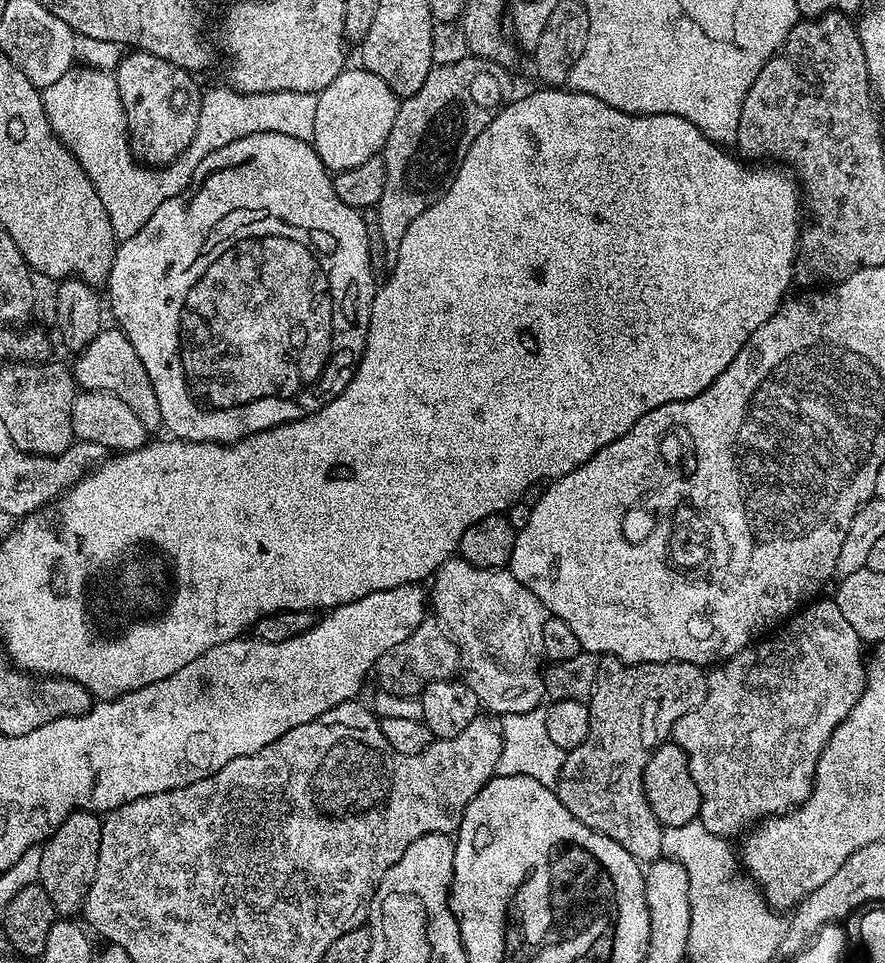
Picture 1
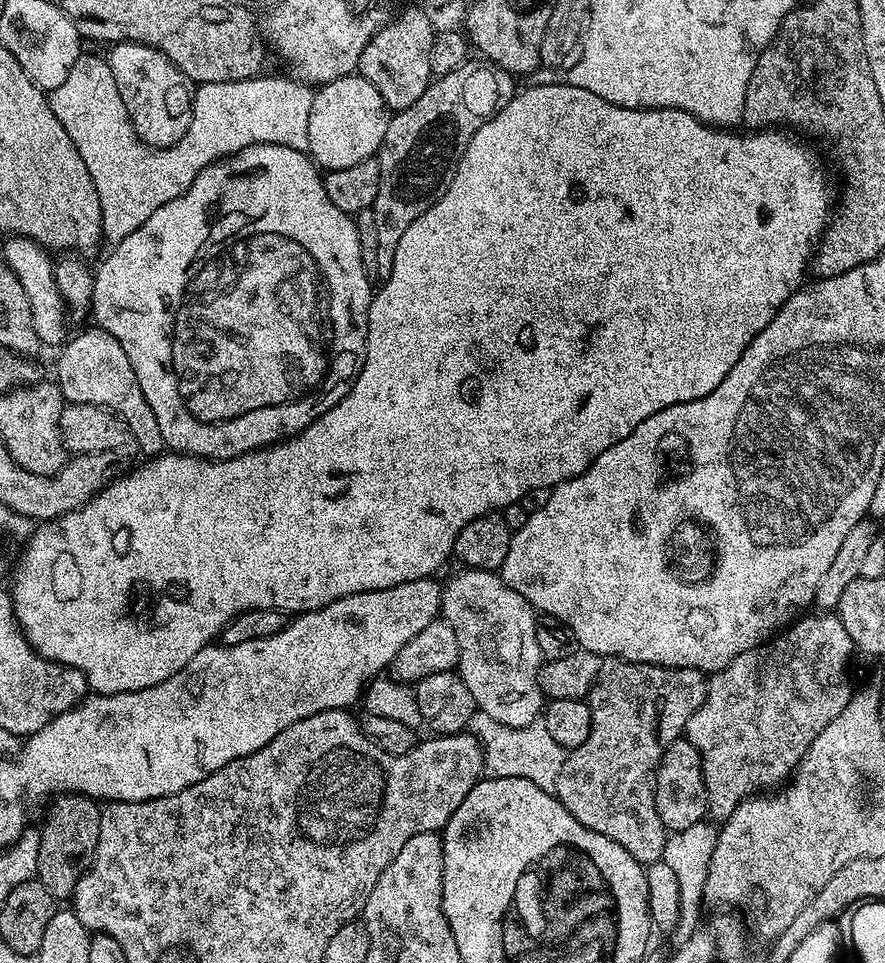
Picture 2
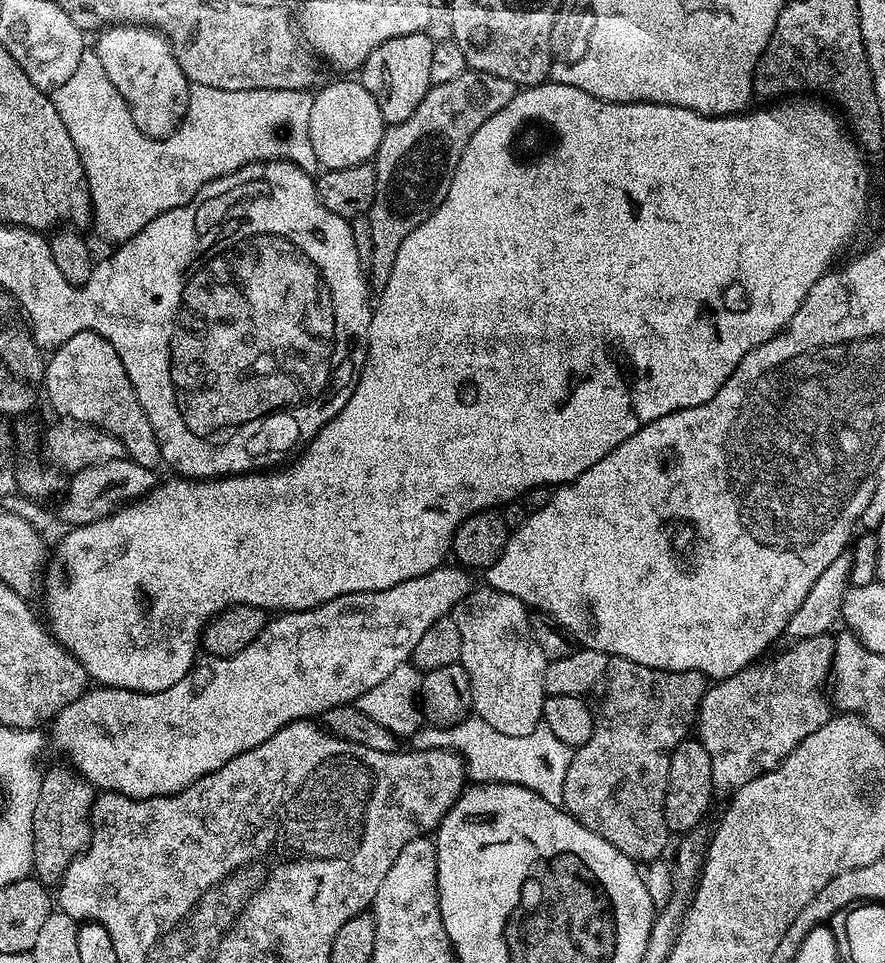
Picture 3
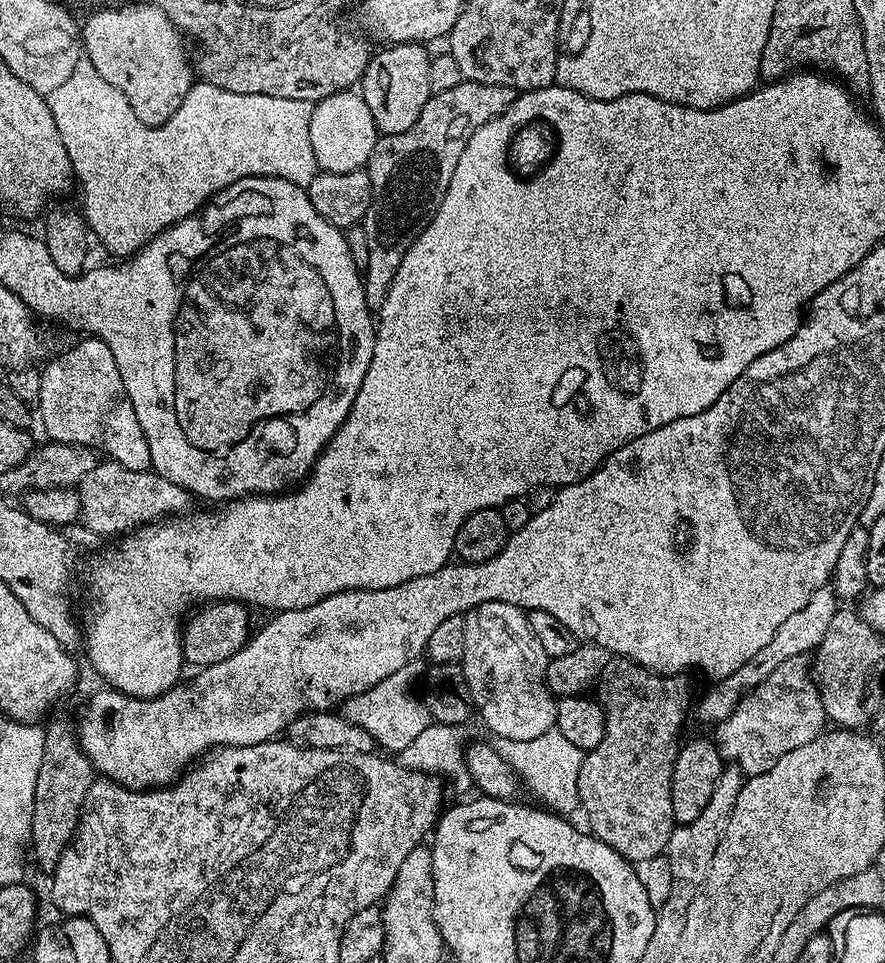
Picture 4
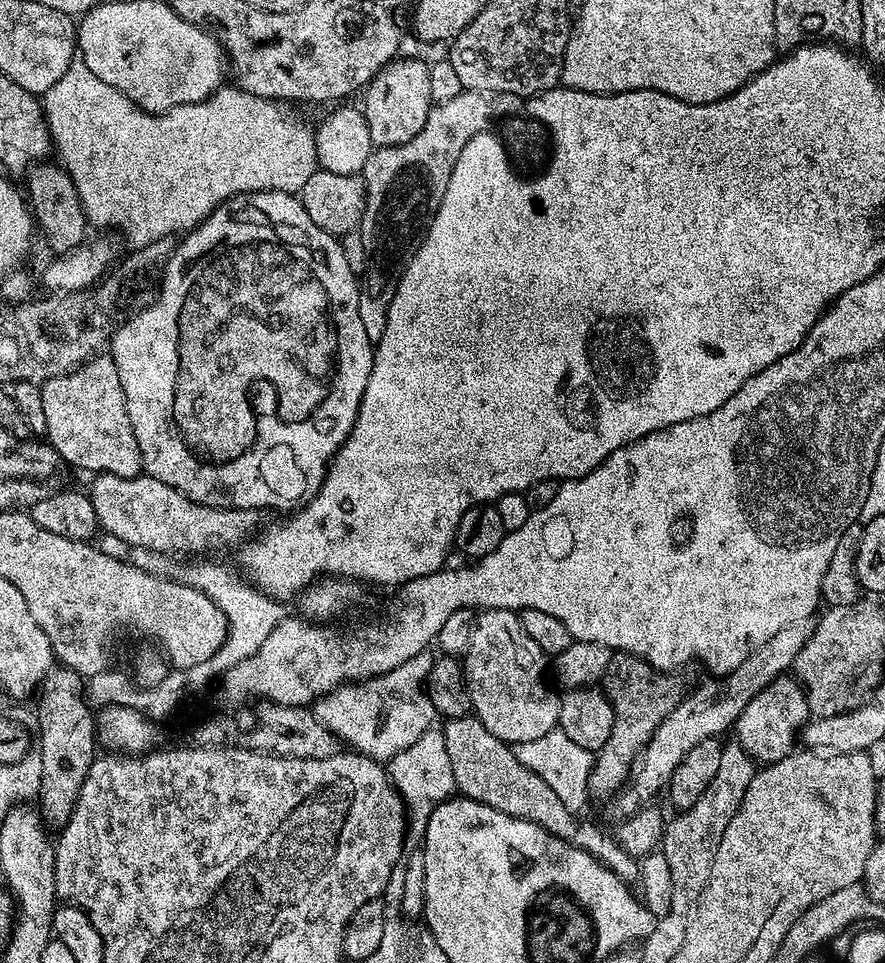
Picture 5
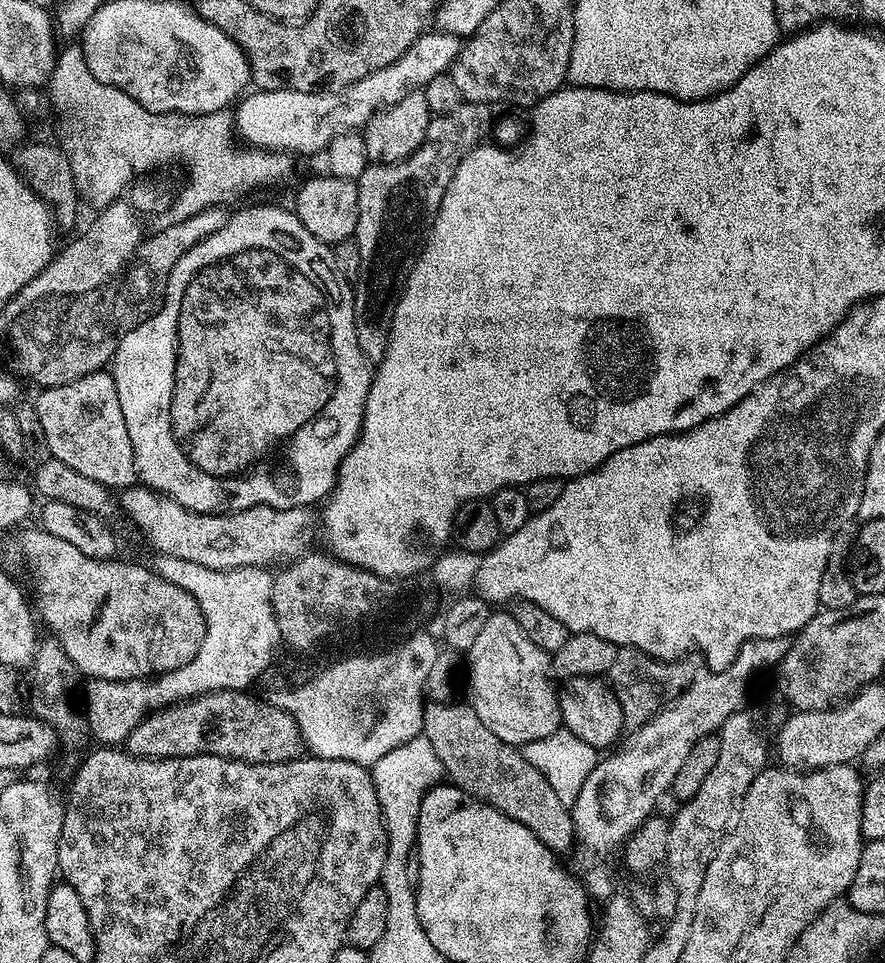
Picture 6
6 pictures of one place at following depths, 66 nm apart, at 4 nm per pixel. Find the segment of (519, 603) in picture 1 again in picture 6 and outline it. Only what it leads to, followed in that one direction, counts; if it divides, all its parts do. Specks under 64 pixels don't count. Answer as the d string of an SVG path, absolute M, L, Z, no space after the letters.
M496 610L491 613L486 627L478 634L474 646L466 654L466 688L468 684L467 703L482 720L482 725L492 730L503 742L523 746L538 738L546 738L561 728L560 698L557 685L550 675L552 662L549 653L543 652L514 622L511 611Z

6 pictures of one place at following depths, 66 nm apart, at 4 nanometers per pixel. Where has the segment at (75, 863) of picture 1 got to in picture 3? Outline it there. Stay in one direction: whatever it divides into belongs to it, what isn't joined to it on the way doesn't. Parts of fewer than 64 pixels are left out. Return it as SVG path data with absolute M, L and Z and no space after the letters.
M52 768L43 773L38 790L38 806L34 806L34 862L35 879L45 886L59 885L70 862L88 849L92 840L92 807L97 789L75 768Z

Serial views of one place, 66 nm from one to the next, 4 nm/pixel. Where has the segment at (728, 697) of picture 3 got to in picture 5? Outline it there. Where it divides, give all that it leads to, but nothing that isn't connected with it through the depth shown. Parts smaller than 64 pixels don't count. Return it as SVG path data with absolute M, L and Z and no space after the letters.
M785 674L754 694L754 698L750 698L746 710L742 710L734 725L734 740L744 747L746 754L750 754L757 765L767 766L792 755L797 747L798 737L803 733L804 725L809 719L804 687L795 675Z

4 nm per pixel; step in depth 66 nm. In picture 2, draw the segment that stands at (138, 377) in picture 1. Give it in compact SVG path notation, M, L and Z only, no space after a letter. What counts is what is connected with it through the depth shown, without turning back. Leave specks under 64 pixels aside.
M99 326L91 327L78 333L73 340L71 337L59 349L54 380L60 385L61 394L68 404L93 404L115 412L130 430L135 447L140 447L145 457L161 455L166 448L162 430L158 430L154 410L150 410L146 394L142 394L142 386L138 386L138 374L134 374L134 366L130 366L126 350L122 350L118 338L106 330Z

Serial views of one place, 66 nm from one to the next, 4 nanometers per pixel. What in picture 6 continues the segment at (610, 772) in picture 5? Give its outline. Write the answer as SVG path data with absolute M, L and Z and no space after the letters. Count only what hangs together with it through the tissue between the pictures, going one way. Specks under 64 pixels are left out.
M617 647L616 657L606 679L618 698L618 706L622 706L625 729L638 729L654 719L657 712L665 704L675 700L705 668L704 657L699 652L690 652L678 660L659 660L637 648Z

